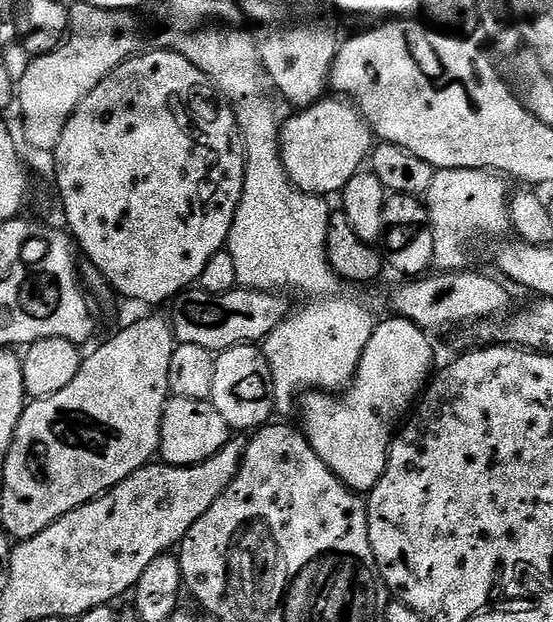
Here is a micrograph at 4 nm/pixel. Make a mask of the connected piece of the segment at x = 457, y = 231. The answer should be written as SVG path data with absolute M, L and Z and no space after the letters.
M438 170L427 195L429 225L435 236L433 266L441 272L461 272L469 262L468 246L477 234L497 238L509 234L510 183L502 175L488 170Z

